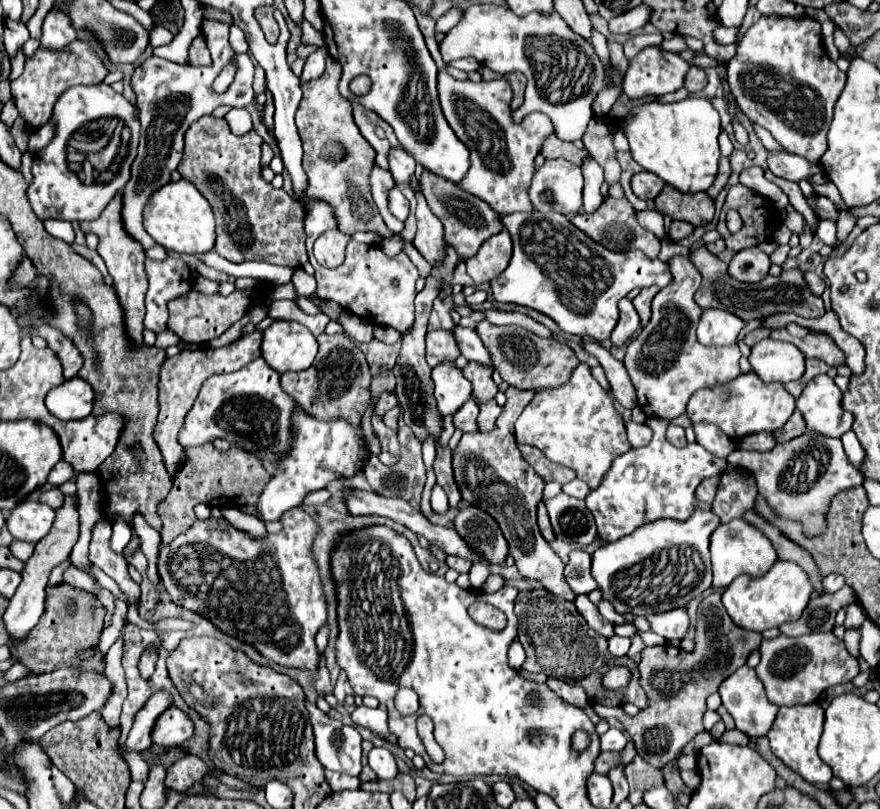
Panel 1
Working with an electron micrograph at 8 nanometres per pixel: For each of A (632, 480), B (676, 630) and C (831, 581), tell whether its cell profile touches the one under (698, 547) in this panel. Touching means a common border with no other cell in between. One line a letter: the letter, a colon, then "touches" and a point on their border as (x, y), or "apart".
A: touches (655, 521)
B: touches (665, 611)
C: apart

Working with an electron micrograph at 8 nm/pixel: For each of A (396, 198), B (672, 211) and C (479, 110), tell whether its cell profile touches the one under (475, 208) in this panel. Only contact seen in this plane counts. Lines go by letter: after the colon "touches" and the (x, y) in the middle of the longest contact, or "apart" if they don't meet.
A: apart
B: apart
C: touches (479, 198)

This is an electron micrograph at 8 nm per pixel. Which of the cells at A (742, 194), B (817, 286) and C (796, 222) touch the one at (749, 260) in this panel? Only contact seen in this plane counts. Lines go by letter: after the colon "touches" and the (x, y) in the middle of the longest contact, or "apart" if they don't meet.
A: touches (746, 247)
B: apart
C: apart

